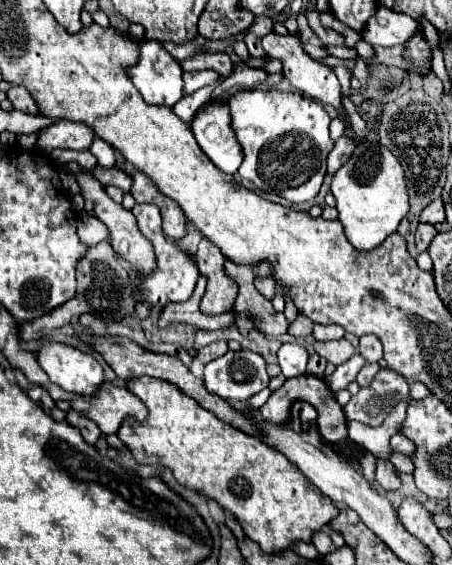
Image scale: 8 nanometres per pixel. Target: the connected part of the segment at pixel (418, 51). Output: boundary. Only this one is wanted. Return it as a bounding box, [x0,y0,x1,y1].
[407,36,431,62]

